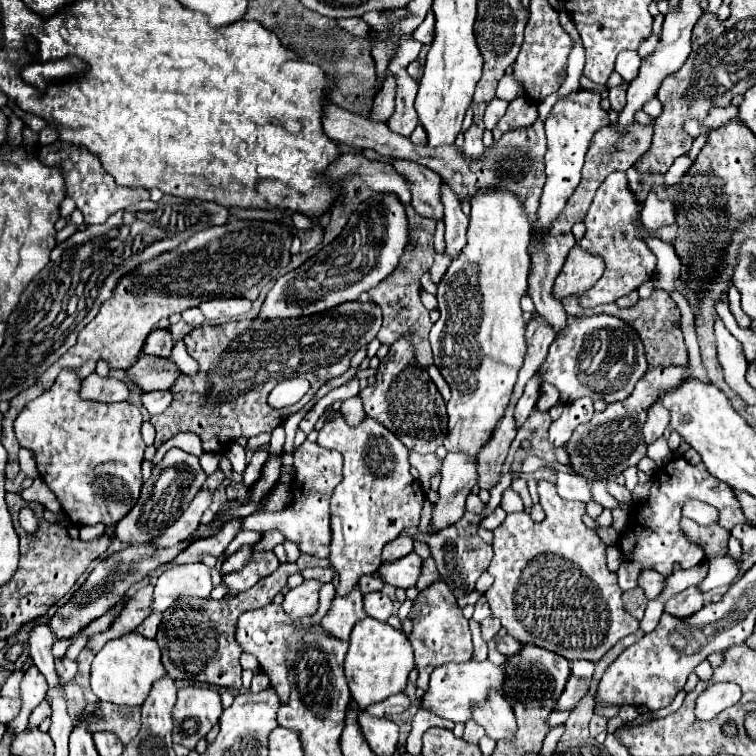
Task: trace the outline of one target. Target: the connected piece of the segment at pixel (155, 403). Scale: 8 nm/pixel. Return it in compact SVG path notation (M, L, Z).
M169 390L143 392L141 394L141 404L149 410L149 414L161 414L171 404L171 392Z

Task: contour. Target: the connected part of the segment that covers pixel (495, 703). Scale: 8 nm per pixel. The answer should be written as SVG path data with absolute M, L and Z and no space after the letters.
M491 690L485 702L471 704L471 712L473 720L481 724L487 736L491 736L493 740L511 738L511 734L515 734L515 714L503 694L499 694L497 690Z

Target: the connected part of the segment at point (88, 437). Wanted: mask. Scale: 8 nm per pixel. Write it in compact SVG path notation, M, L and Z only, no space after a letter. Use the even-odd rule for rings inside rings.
M63 370L55 384L31 400L15 420L21 448L33 452L43 482L55 492L63 512L75 526L103 522L117 524L141 490L141 462L145 442L141 438L141 412L129 402L101 404L79 398L79 378Z

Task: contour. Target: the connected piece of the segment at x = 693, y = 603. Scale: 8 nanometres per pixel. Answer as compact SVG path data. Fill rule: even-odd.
M691 586L679 594L675 594L673 598L669 598L665 602L665 612L675 616L675 618L687 618L691 614L695 614L697 610L703 608L703 600L701 600L701 592Z

